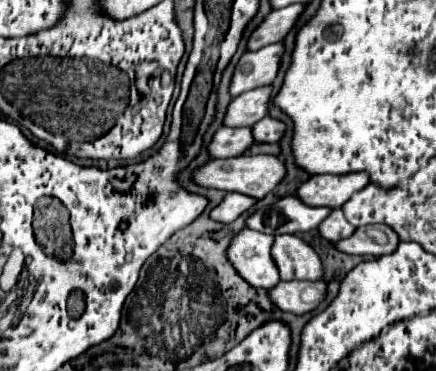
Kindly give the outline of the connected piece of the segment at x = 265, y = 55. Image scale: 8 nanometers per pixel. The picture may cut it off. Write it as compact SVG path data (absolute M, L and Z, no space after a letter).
M283 42L263 46L255 52L245 52L237 62L231 80L231 96L239 96L247 90L271 84L279 72L283 54L285 54Z

